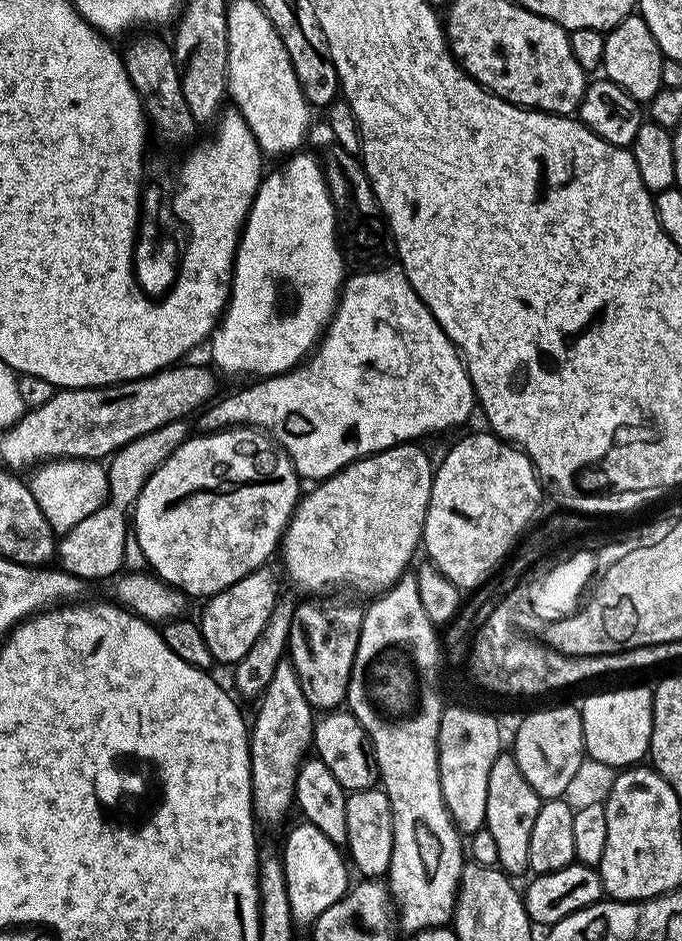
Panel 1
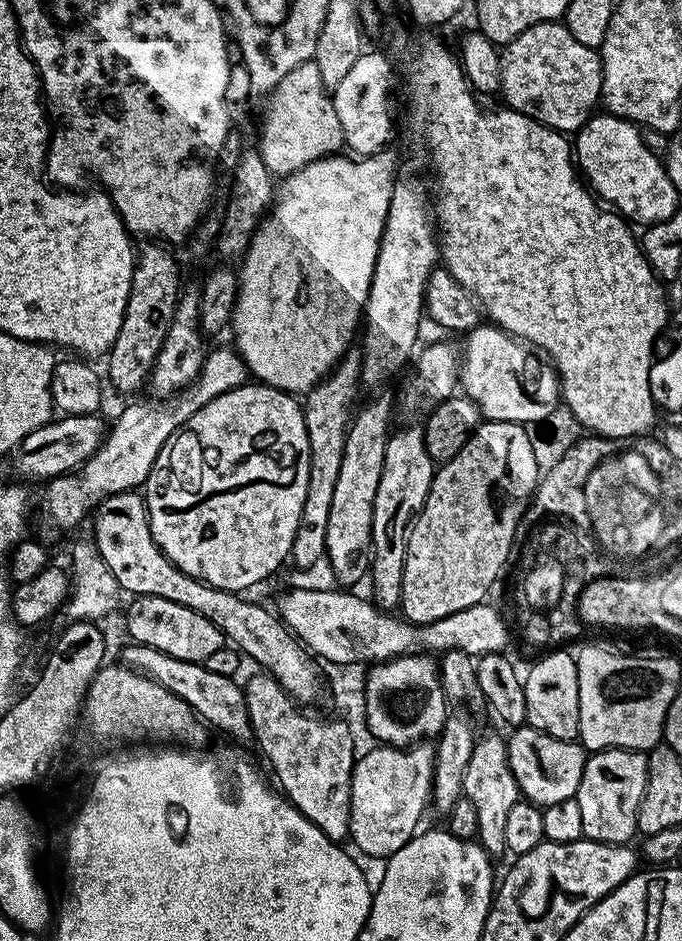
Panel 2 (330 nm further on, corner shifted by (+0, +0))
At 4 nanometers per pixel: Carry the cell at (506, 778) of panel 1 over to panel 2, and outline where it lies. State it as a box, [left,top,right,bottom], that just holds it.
[507,726,586,809]

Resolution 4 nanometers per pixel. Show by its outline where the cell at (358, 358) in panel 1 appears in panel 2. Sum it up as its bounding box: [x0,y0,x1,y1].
[458,322,561,425]

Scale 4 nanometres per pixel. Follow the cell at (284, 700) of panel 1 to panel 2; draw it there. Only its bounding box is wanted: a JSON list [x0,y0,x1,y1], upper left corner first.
[290,350,361,568]

